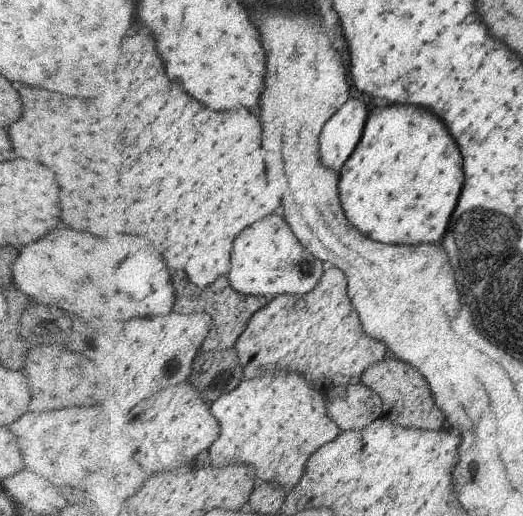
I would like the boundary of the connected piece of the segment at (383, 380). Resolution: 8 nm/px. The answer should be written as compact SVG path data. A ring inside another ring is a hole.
M384 358L380 363L368 368L360 378L360 382L371 388L383 402L381 416L390 422L402 425L403 427L414 427L415 429L438 430L444 424L444 414L436 406L432 392L422 378L422 374L396 360L396 358Z

